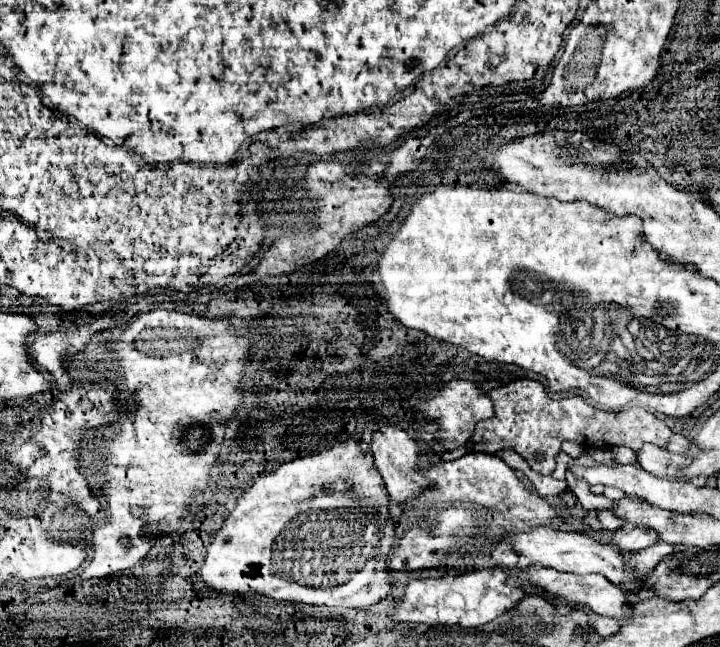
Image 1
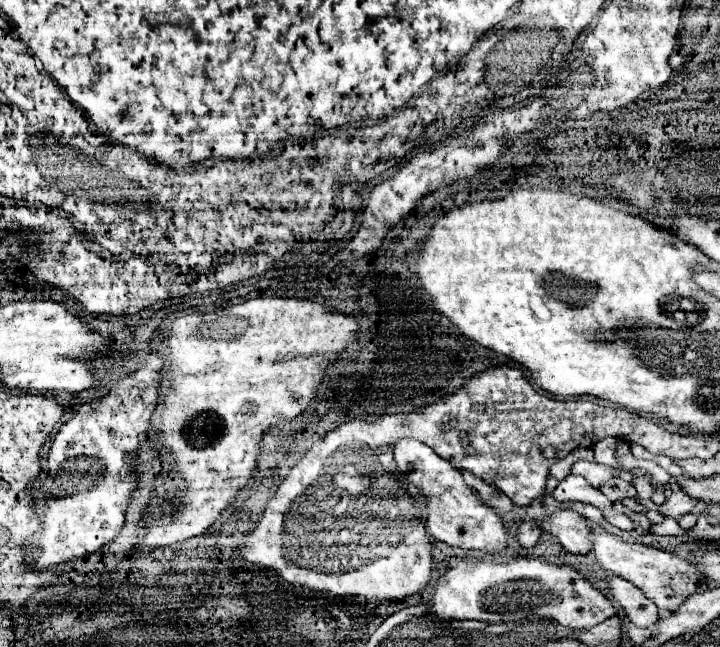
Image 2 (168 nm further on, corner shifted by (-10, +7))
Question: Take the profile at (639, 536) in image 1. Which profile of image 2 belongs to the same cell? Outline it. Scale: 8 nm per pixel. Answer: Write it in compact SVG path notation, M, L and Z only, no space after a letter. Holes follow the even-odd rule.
M670 478L670 496L666 498L666 502L660 506L660 514L662 516L670 516L670 518L680 518L686 512L692 512L698 506L698 500L688 496L686 492L682 492L682 488L676 484L676 478Z

